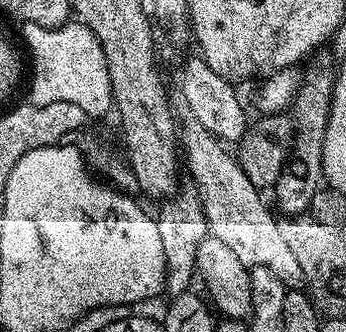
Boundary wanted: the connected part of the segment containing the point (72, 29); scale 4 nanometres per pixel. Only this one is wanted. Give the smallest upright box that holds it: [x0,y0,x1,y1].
[20,20,114,116]

